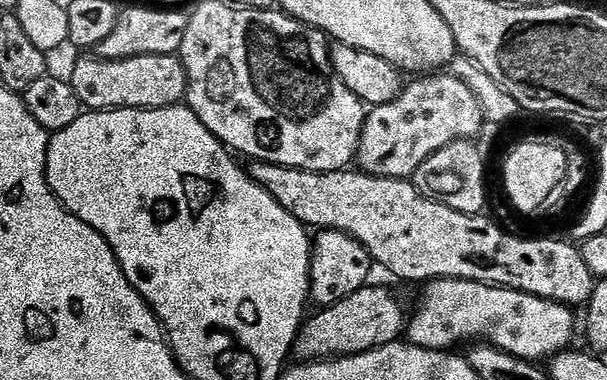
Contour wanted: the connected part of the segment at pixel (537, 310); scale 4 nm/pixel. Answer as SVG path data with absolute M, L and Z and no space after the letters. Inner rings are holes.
M434 279L423 288L420 305L416 313L407 320L406 339L416 347L431 351L452 351L455 343L479 341L484 345L497 347L500 351L510 353L519 359L529 361L551 360L560 351L569 350L572 334L578 327L578 319L573 308L565 303L546 301L542 297L527 295L521 291L511 291L505 287L491 287L485 283L475 283L465 279Z

